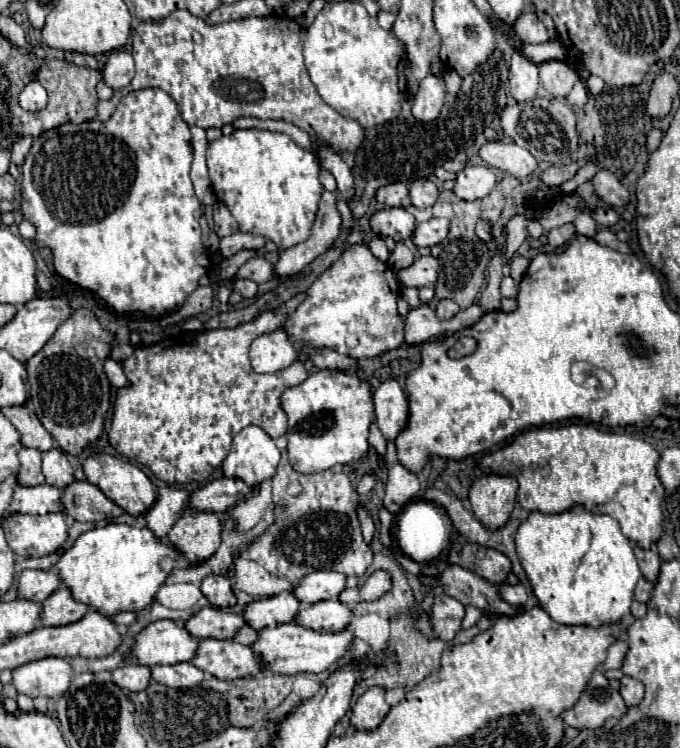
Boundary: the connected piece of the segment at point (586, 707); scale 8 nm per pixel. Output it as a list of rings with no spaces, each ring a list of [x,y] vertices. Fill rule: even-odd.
[[[597,670],[583,690],[577,704],[561,714],[567,726],[577,730],[581,728],[601,728],[603,722],[611,716],[621,718],[627,712],[627,706],[617,690],[607,684],[607,678]]]

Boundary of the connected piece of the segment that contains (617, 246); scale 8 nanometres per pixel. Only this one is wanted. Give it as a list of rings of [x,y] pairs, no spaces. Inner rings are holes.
[[[605,228],[603,230],[598,231],[594,239],[599,244],[607,246],[611,249],[614,249],[626,254],[633,253],[630,246],[625,242],[619,241],[616,234],[609,228]]]

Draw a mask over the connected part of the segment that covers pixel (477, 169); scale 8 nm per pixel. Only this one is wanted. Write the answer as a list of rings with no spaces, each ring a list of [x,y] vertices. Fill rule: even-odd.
[[[465,166],[465,170],[457,174],[453,192],[455,192],[461,200],[481,200],[481,198],[485,198],[495,186],[497,186],[497,178],[495,178],[495,174],[493,174],[493,170],[491,170],[489,166]]]

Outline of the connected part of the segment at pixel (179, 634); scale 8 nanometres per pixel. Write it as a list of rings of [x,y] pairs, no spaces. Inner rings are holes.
[[[157,620],[139,632],[127,662],[141,662],[145,666],[187,662],[195,658],[197,648],[199,640],[193,638],[183,624],[175,620]]]

